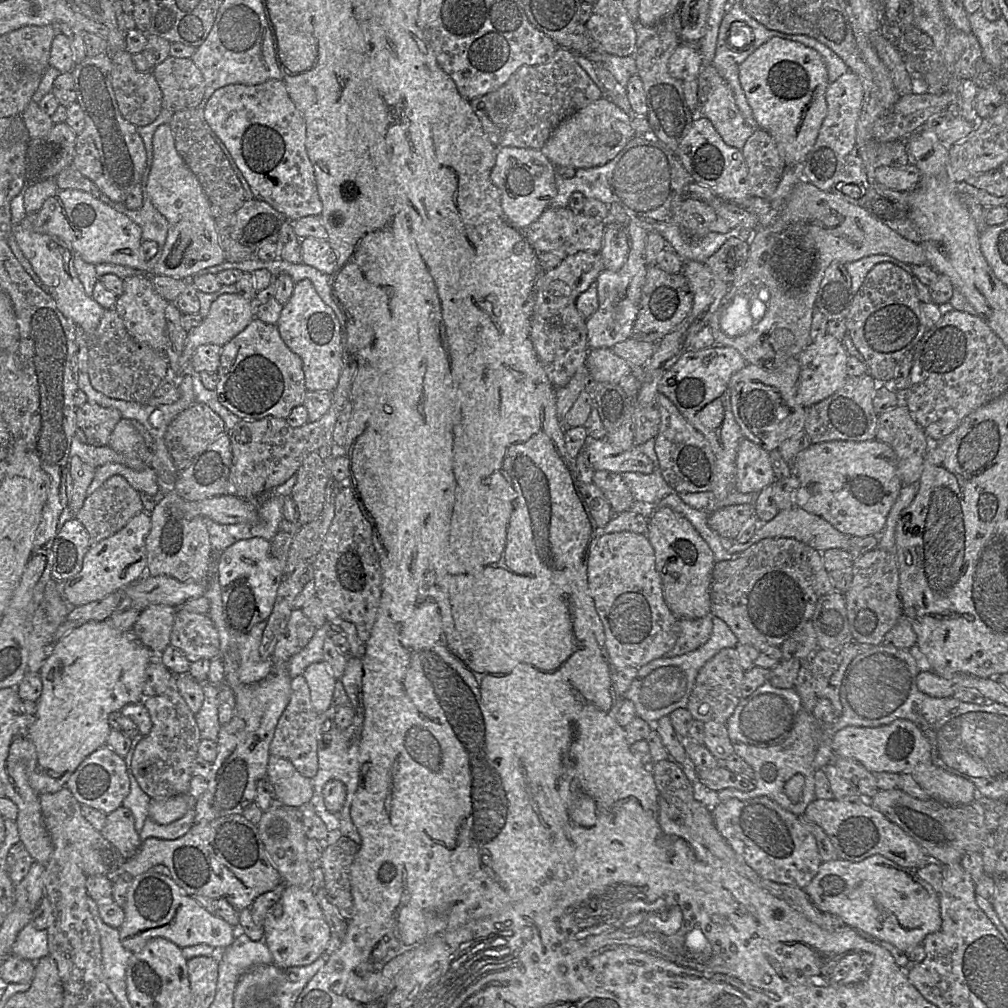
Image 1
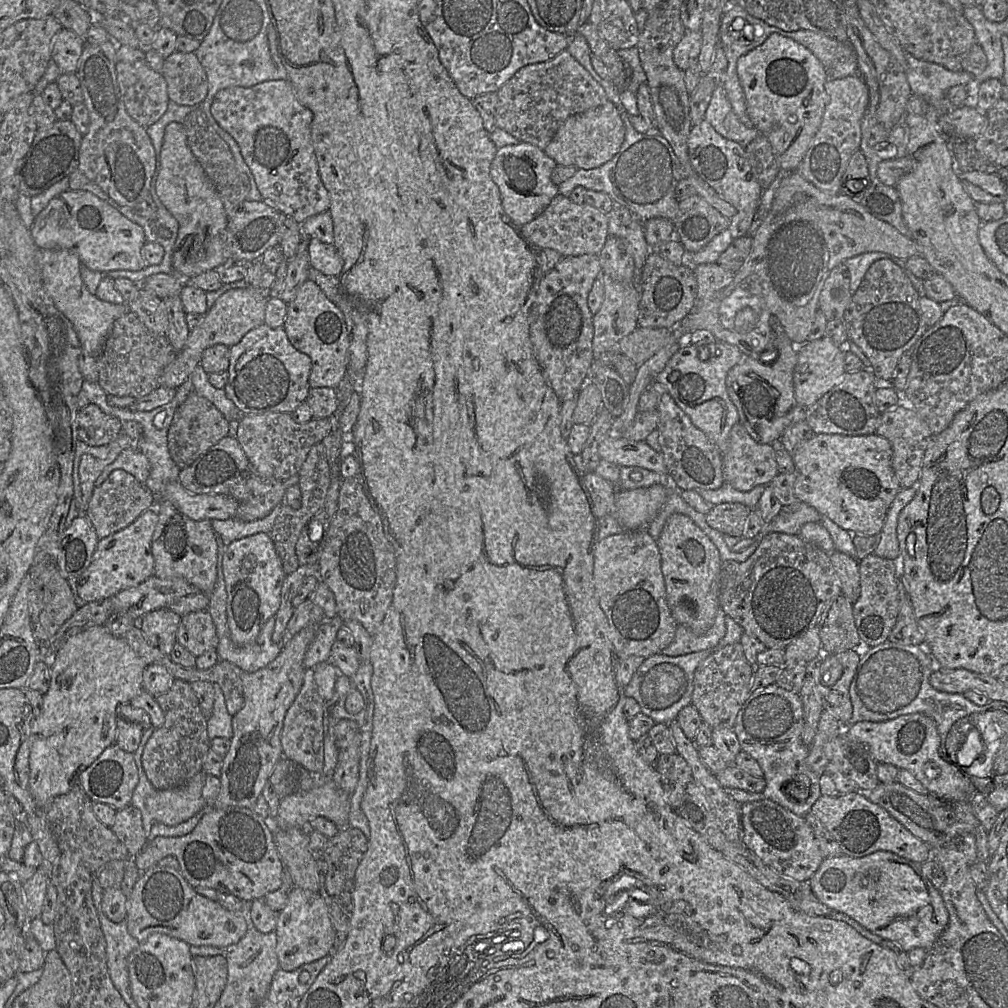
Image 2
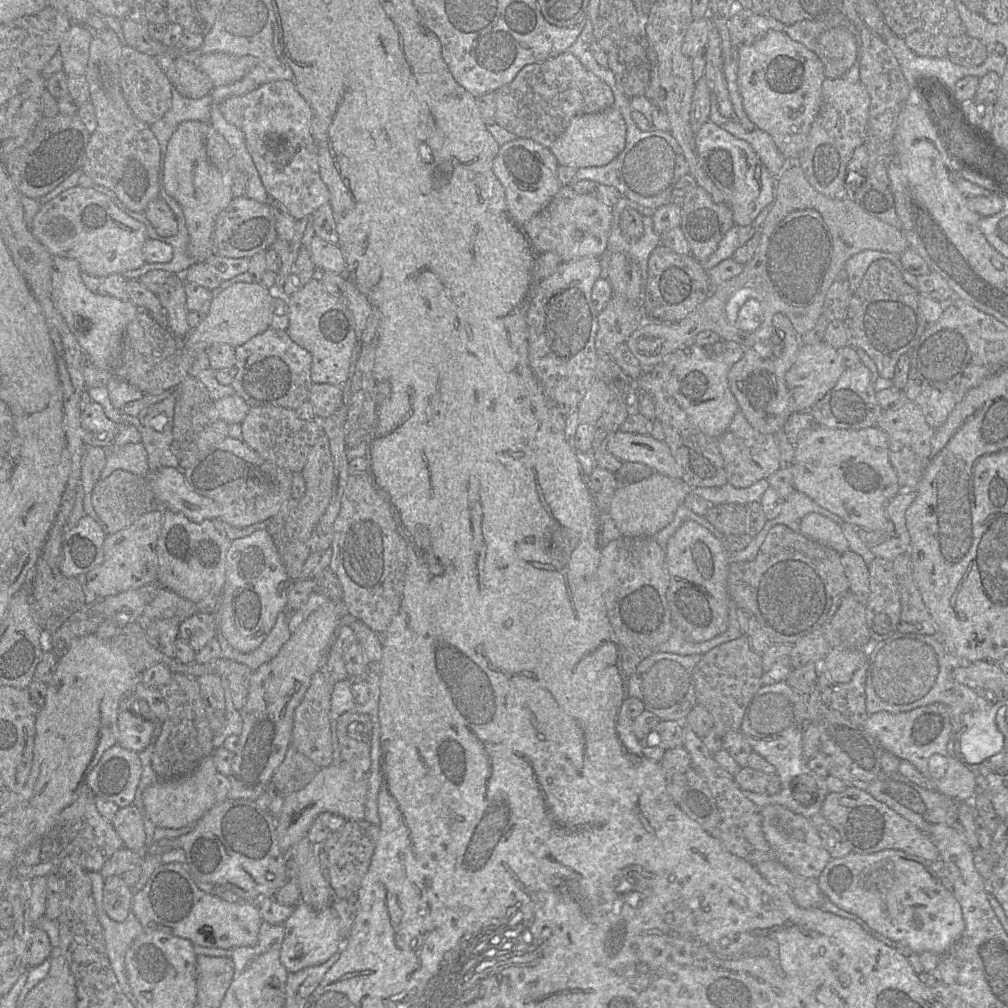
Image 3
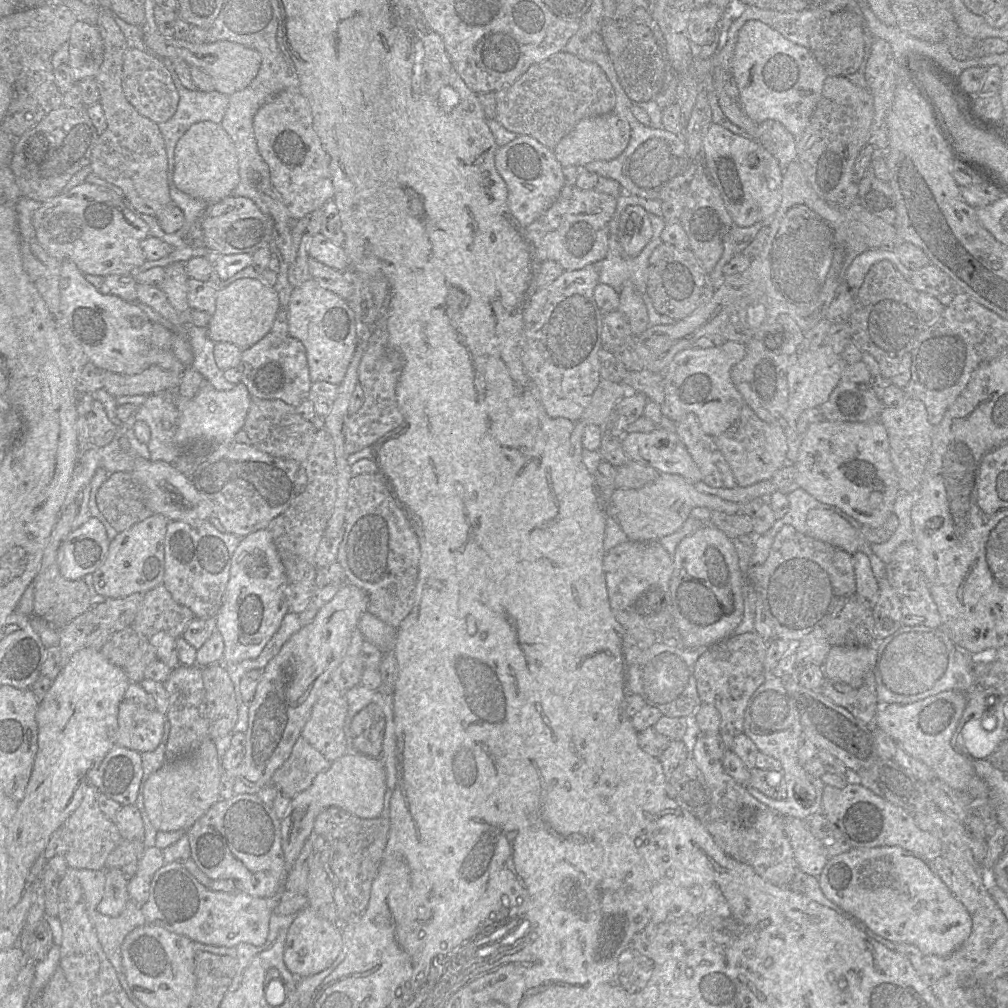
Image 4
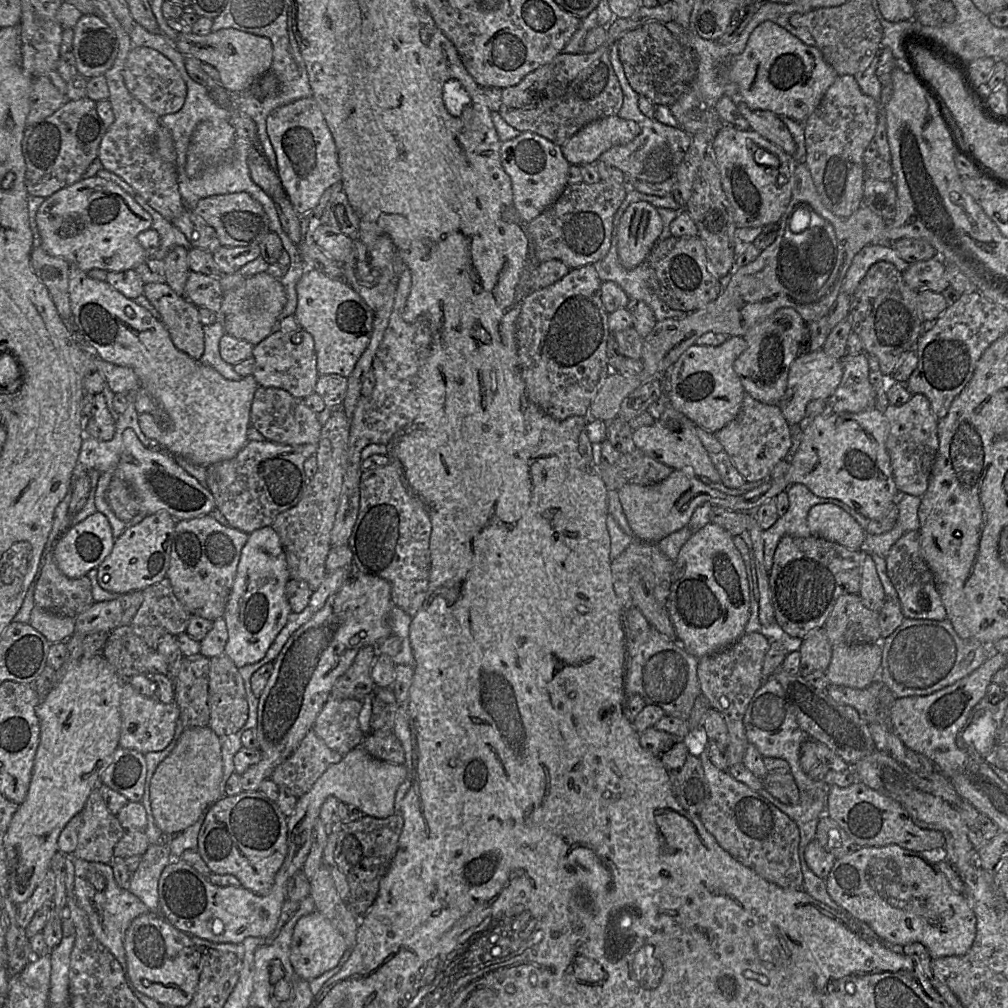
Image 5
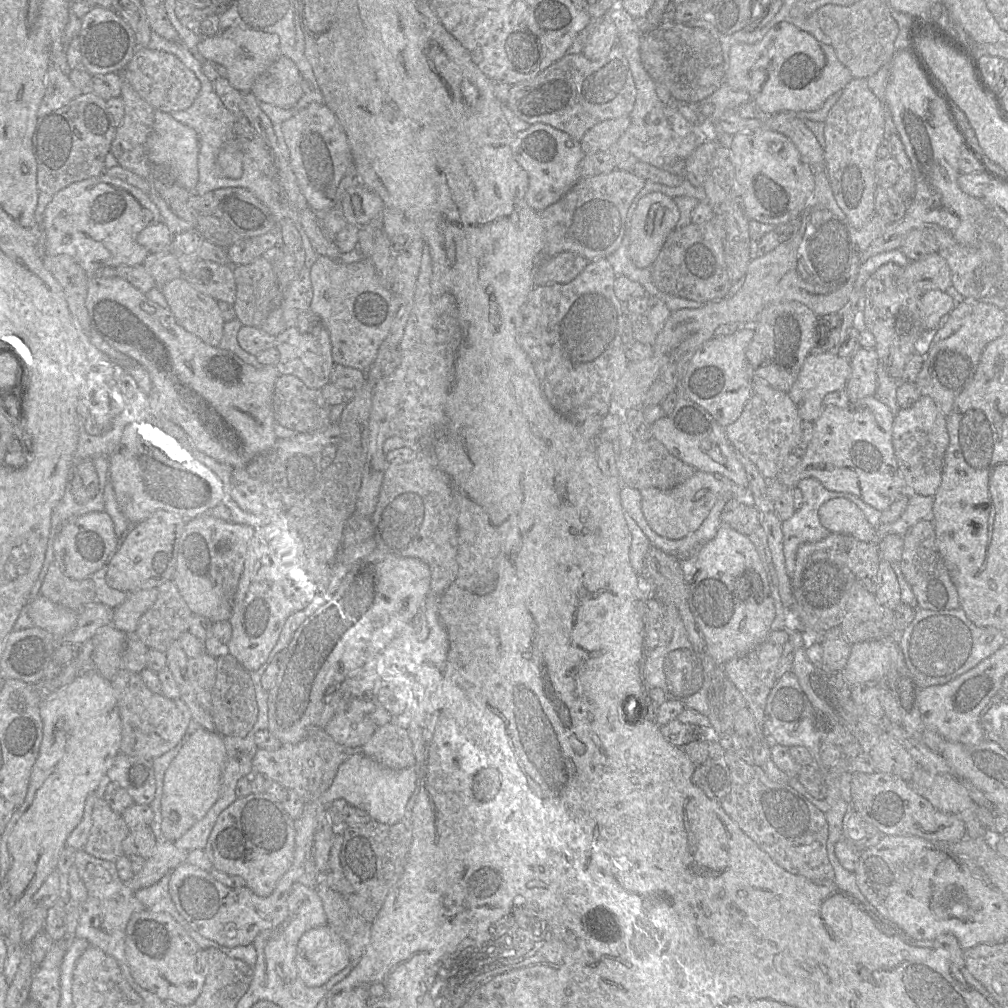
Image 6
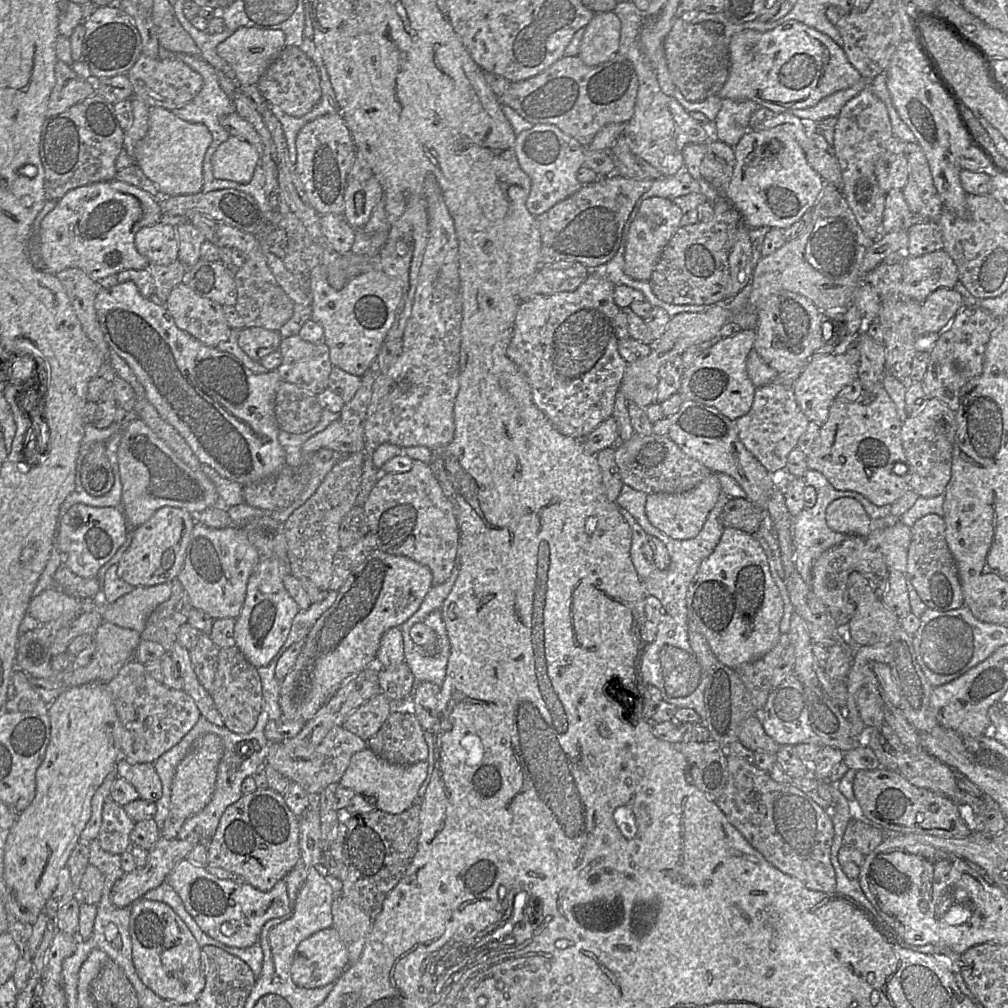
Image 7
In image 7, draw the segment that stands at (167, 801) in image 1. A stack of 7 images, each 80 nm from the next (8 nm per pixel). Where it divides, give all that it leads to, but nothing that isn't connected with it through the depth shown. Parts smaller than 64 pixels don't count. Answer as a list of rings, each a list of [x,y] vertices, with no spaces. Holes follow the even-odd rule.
[[[213,733],[204,734],[194,742],[191,750],[176,767],[171,785],[169,812],[160,830],[160,837],[167,840],[176,838],[183,823],[209,803],[215,790],[217,768],[223,751],[221,738]]]

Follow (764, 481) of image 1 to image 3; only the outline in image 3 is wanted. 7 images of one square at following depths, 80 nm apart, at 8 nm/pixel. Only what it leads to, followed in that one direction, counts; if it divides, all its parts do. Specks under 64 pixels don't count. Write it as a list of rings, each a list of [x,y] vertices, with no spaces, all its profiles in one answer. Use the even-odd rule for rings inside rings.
[[[742,412],[734,416],[727,431],[719,437],[719,447],[728,483],[733,487],[748,488],[782,468],[776,434],[759,432],[752,427]]]

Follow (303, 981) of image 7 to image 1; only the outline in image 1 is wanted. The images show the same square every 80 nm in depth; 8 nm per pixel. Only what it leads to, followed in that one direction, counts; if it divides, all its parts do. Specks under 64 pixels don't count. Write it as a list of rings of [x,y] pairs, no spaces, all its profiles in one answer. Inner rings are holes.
[[[286,885],[279,901],[270,908],[263,923],[264,937],[279,968],[306,966],[325,953],[331,938],[330,927],[313,889]]]

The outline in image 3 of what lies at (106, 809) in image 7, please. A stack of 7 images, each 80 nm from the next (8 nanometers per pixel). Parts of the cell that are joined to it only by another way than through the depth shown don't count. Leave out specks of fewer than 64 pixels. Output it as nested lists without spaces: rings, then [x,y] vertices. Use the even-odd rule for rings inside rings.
[[[84,786],[78,798],[61,811],[55,824],[61,855],[70,858],[86,872],[99,872],[107,859],[123,847],[123,841],[112,823],[104,819],[97,810],[95,797],[89,788]]]

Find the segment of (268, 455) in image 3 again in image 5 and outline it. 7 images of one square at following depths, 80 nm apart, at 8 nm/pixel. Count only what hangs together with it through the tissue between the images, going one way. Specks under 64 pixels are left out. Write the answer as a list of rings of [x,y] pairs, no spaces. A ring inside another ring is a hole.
[[[257,387],[252,400],[250,423],[251,427],[270,442],[292,446],[317,444],[320,437],[321,424],[316,413],[309,410],[302,399],[274,387]]]

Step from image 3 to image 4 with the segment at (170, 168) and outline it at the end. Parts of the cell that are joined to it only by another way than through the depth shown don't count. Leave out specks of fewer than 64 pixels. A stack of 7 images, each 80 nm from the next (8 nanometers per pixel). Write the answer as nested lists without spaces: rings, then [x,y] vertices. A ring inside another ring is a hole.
[[[211,121],[193,124],[175,146],[173,183],[176,188],[211,205],[230,196],[239,181],[237,152],[221,124]]]

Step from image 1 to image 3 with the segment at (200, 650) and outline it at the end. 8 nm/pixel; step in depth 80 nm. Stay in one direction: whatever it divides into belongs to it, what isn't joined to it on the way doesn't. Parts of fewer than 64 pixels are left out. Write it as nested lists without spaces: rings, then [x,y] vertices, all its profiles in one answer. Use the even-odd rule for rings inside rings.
[[[196,612],[179,624],[178,637],[199,652],[216,636],[215,618],[210,613]]]

